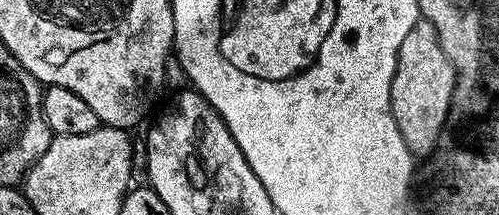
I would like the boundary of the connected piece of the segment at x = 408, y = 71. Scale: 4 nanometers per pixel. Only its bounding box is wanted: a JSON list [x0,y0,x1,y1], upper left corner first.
[390,18,456,160]

